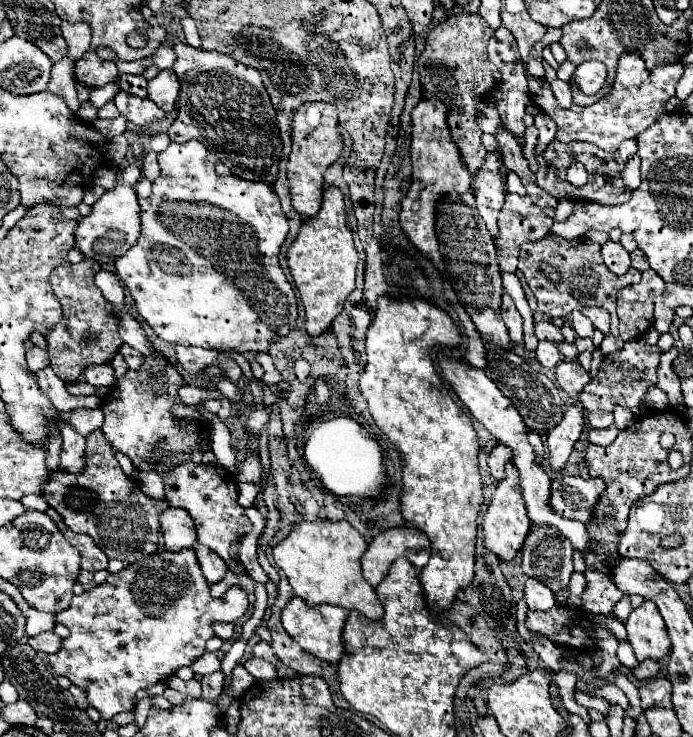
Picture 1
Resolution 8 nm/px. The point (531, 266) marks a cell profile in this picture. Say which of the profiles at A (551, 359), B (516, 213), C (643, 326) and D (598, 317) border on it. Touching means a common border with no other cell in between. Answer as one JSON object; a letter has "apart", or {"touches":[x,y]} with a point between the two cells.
{"A":"apart","B":{"touches":[528,241]},"C":{"touches":[627,285]},"D":{"touches":[597,306]}}

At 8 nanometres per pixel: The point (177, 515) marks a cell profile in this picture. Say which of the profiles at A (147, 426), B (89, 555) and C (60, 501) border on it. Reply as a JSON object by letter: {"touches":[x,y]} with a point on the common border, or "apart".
{"A":"apart","B":"apart","C":{"touches":[159,521]}}

